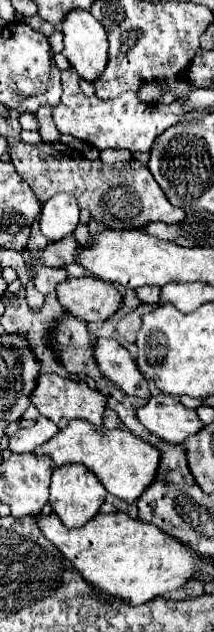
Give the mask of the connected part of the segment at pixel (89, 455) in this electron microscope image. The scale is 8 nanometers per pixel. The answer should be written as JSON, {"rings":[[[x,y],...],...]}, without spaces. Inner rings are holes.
{"rings":[[[75,419],[71,425],[61,429],[55,437],[51,437],[47,443],[37,447],[33,455],[47,455],[53,459],[57,467],[65,463],[81,463],[87,469],[91,469],[99,481],[105,485],[105,489],[119,497],[125,503],[135,503],[135,499],[145,491],[147,485],[155,479],[155,471],[159,465],[159,451],[157,447],[145,443],[143,439],[135,437],[129,429],[105,429],[95,427],[93,423]]]}

